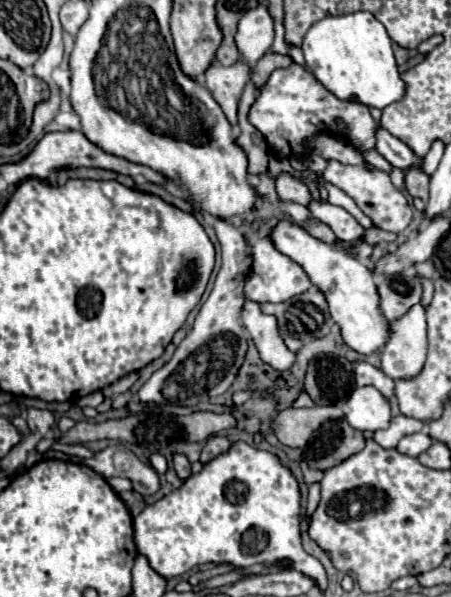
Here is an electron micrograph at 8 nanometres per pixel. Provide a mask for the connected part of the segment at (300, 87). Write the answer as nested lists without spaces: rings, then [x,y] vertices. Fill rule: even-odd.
[[[292,63],[288,69],[276,69],[270,75],[266,87],[252,105],[248,119],[280,157],[308,157],[306,141],[318,131],[334,131],[336,119],[342,119],[348,125],[350,141],[364,149],[374,149],[374,135],[378,127],[366,105],[336,99],[312,73],[298,63]]]

